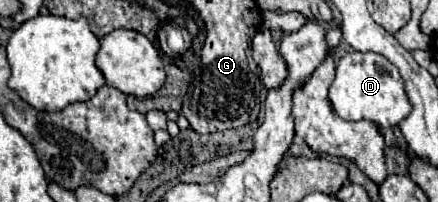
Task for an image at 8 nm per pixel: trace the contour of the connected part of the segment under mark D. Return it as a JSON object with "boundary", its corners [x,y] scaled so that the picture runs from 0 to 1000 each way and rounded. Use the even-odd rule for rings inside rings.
{"boundary":[[[792,248],[783,267],[769,317],[765,396],[751,436],[751,495],[783,594],[847,594],[865,634],[897,634],[938,554],[925,406],[906,327],[856,257]]]}

